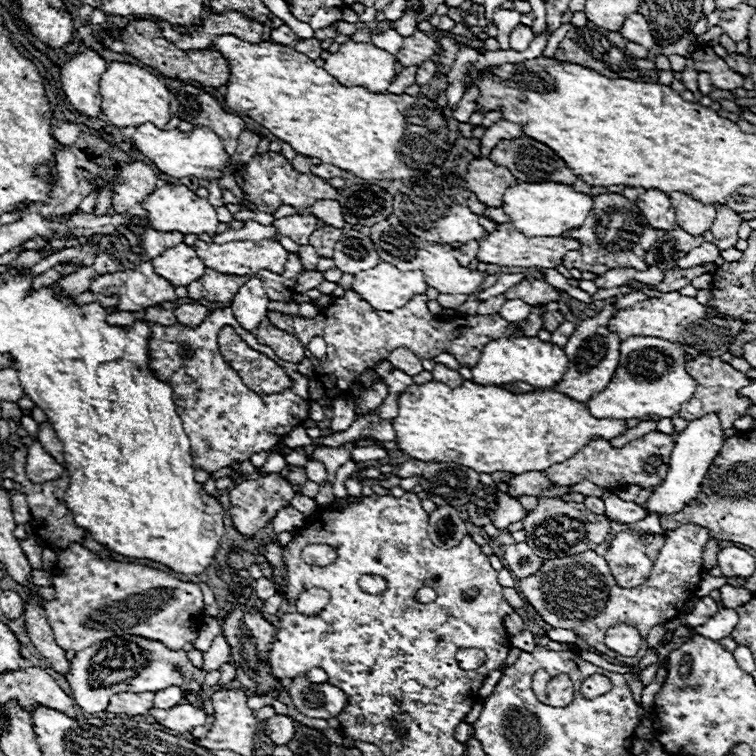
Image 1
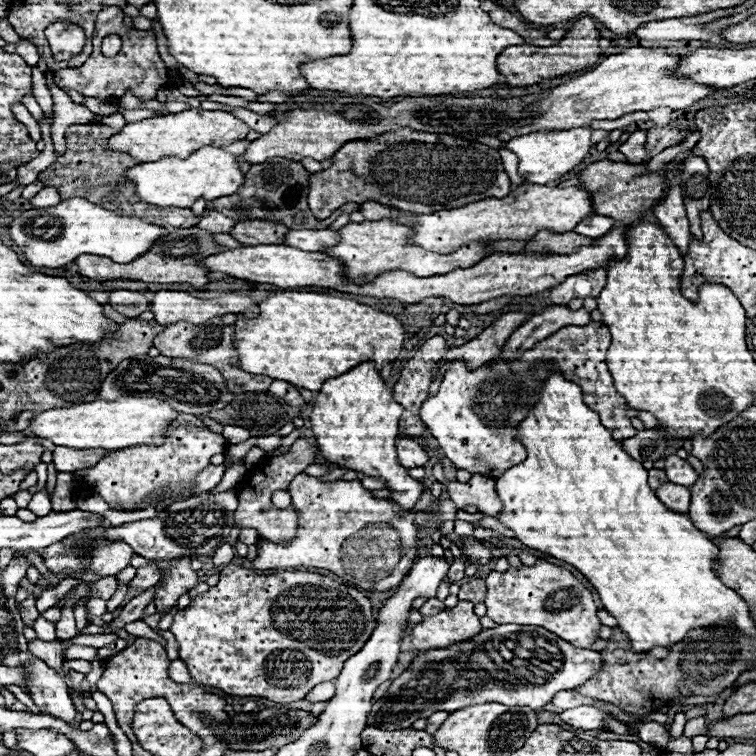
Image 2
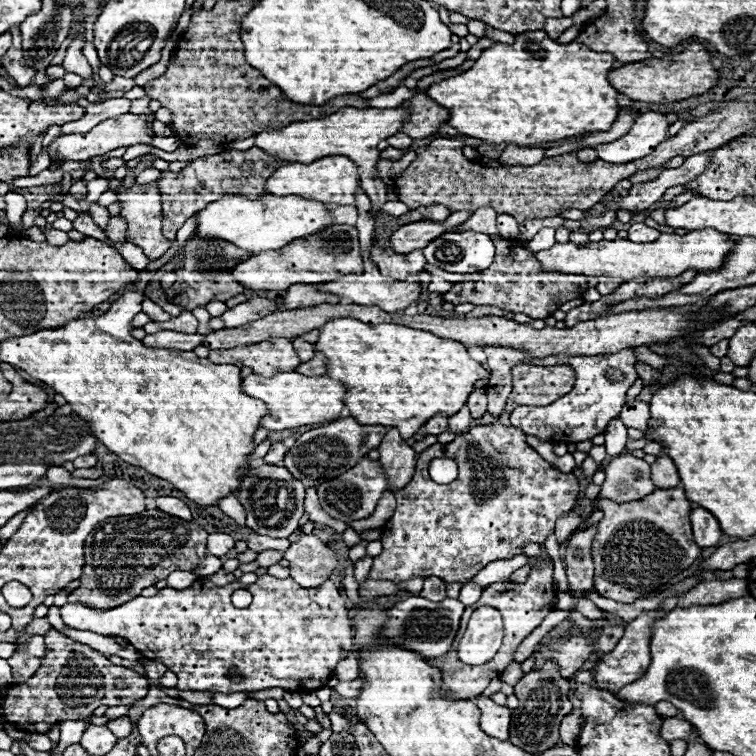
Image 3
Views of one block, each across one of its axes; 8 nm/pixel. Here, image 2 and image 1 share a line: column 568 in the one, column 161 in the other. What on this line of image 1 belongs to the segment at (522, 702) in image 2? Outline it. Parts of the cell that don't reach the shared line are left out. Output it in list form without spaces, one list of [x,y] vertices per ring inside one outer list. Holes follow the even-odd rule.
[[[126,636],[126,638],[108,638],[94,646],[88,646],[86,650],[76,652],[76,656],[70,660],[66,680],[74,690],[76,704],[88,714],[98,714],[106,710],[112,694],[158,692],[172,684],[180,686],[180,690],[198,692],[204,676],[206,672],[198,670],[188,662],[184,650],[166,650],[166,646],[162,646],[160,642],[150,642],[148,638],[140,636]]]

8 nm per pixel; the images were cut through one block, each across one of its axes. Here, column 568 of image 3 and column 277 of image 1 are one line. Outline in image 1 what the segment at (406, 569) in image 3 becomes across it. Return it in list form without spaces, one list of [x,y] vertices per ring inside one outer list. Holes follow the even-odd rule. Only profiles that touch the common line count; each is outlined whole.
[[[224,326],[218,332],[218,346],[226,362],[230,362],[234,370],[238,370],[240,378],[246,382],[246,386],[250,386],[250,390],[278,392],[290,388],[292,382],[286,376],[286,372],[264,354],[252,350],[234,332],[232,326]],[[270,473],[259,480],[246,480],[237,484],[229,492],[230,499],[230,516],[232,522],[236,526],[238,532],[254,536],[258,534],[262,528],[266,528],[266,524],[276,516],[276,512],[284,506],[290,504],[290,500],[294,498],[294,490],[290,486],[290,482],[286,478],[282,478],[279,473]]]

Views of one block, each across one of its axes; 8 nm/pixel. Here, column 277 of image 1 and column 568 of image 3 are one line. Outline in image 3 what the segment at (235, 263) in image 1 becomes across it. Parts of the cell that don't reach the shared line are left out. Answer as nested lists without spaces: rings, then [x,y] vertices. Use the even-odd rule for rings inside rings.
[[[694,230],[684,236],[662,234],[656,242],[648,242],[648,244],[636,244],[624,238],[588,242],[584,246],[574,242],[566,242],[566,244],[556,242],[550,250],[536,252],[536,260],[542,264],[544,270],[552,270],[552,272],[614,276],[614,278],[620,278],[622,282],[628,282],[638,276],[674,278],[676,274],[682,274],[688,268],[694,268],[698,272],[716,270],[716,266],[722,266],[732,246],[734,246],[734,240],[730,240],[728,234],[720,234],[716,230]]]

